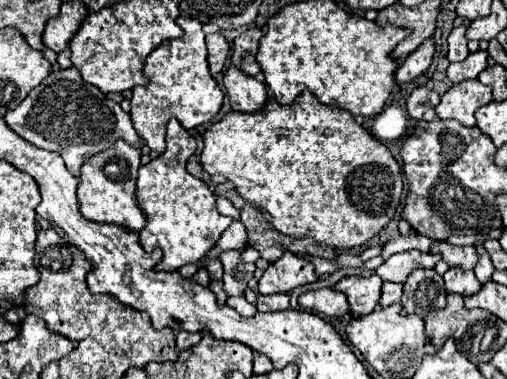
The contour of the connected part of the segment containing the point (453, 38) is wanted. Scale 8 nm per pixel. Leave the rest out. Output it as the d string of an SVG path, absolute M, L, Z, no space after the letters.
M454 27L448 35L448 61L464 61L468 53L470 51L466 47L466 27Z

